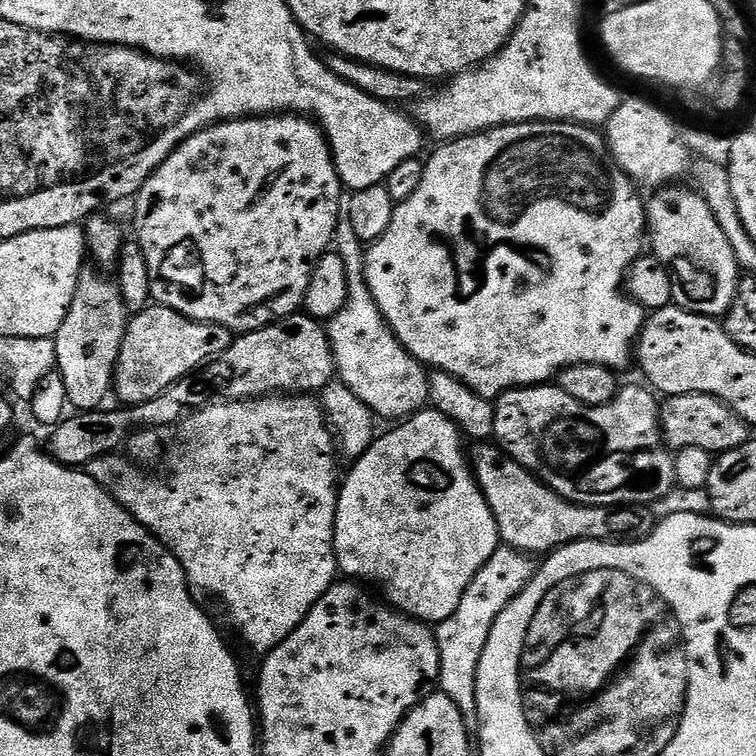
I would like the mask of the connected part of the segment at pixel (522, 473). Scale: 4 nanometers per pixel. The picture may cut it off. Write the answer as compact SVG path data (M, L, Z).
M480 442L470 452L470 467L472 475L476 478L476 485L482 490L486 502L496 519L500 531L501 541L507 547L514 548L525 554L551 554L557 548L566 544L573 544L576 540L606 540L609 542L623 542L633 544L651 536L658 520L653 509L648 506L621 506L618 508L603 508L593 504L574 504L559 496L553 488L548 487L532 472L527 472L513 456L508 455L499 444L495 442Z

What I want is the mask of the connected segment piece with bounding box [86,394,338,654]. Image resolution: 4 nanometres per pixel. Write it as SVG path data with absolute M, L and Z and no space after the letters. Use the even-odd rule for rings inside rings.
M273 394L258 400L230 400L223 404L210 404L200 408L183 421L179 429L184 441L172 456L172 473L161 480L155 480L139 464L132 463L124 454L103 456L86 466L89 476L105 488L126 511L139 522L147 532L152 533L169 552L178 558L182 570L188 576L193 589L201 588L212 596L217 596L228 607L232 624L240 631L240 636L259 654L267 654L277 648L285 638L310 614L310 610L332 587L338 576L336 555L334 554L334 526L336 525L336 498L338 495L338 476L336 480L336 454L338 444L334 432L325 417L325 411L308 394Z

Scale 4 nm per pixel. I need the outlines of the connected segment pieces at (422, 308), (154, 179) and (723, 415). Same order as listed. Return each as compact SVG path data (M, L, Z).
M531 120L531 121L530 121L530 123L528 123L528 124L503 124L503 125L502 125L502 126L498 126L498 127L497 127L497 128L491 128L491 129L490 129L490 131L489 131L489 132L475 132L475 133L474 133L474 134L473 134L473 136L464 136L464 137L463 137L463 138L462 138L462 139L460 139L460 140L449 140L449 141L447 141L447 142L444 142L444 143L441 143L441 144L440 144L440 145L439 145L439 147L440 147L440 149L438 149L438 150L437 150L437 152L436 152L436 153L434 153L434 154L433 154L433 156L432 156L432 157L430 157L430 158L429 158L429 157L427 157L427 160L426 160L426 163L425 163L425 165L424 165L424 173L423 173L423 174L422 174L422 182L421 182L421 184L419 184L419 185L418 185L418 190L414 190L414 194L410 194L410 198L406 198L406 199L405 199L405 200L404 200L404 201L402 201L402 203L401 203L401 204L397 204L397 205L395 205L395 207L393 207L393 210L392 210L392 221L391 221L391 222L390 222L390 226L389 226L389 227L388 227L388 229L387 229L387 230L386 230L386 234L382 234L382 238L378 238L378 239L377 239L377 240L374 240L374 241L371 241L371 244L370 244L370 247L369 247L369 248L368 248L368 249L367 249L367 252L366 252L366 255L365 255L365 257L364 257L364 270L365 270L365 282L366 282L366 283L368 283L368 284L369 284L369 288L370 288L370 294L372 294L372 295L373 295L373 298L374 298L374 302L376 302L376 303L377 303L377 306L379 306L379 307L380 307L380 310L381 310L381 313L382 313L382 315L384 315L384 318L385 318L385 320L386 320L386 321L387 321L387 323L388 323L388 324L389 324L389 326L390 326L390 327L391 327L391 328L392 328L392 330L393 330L393 333L394 333L394 334L395 334L395 335L396 335L396 336L397 336L397 338L398 338L398 339L399 339L399 340L400 340L400 342L401 342L401 344L402 344L402 346L403 346L403 347L404 347L404 348L405 348L405 349L406 349L406 350L407 350L407 351L408 351L408 352L409 352L409 353L410 353L410 355L412 355L412 356L413 356L413 358L414 358L414 359L416 359L416 360L418 360L418 361L420 361L420 363L421 363L421 364L423 364L423 365L425 365L425 366L427 366L427 367L428 367L428 368L429 368L429 369L432 369L432 370L435 370L435 371L438 371L438 372L445 372L445 373L446 373L446 374L450 374L450 375L451 375L451 376L453 376L453 377L454 377L454 378L458 378L458 379L459 379L459 380L460 380L460 381L462 381L462 382L463 382L463 383L464 383L464 384L465 384L465 385L466 385L466 386L470 386L470 387L471 387L471 388L472 388L472 389L474 389L474 391L475 391L475 392L477 392L477 393L478 393L478 394L482 394L482 395L483 395L483 396L486 396L486 397L489 397L489 398L499 398L499 397L501 397L501 396L503 396L503 395L504 395L504 393L505 393L505 392L507 392L507 391L509 391L509 390L511 390L511 389L513 389L513 388L515 388L515 387L517 387L517 386L544 386L544 385L547 385L547 384L548 384L548 383L549 383L549 382L552 382L552 381L555 381L555 380L556 380L556 379L557 379L557 377L559 377L559 375L560 375L560 370L561 370L561 369L562 369L562 368L569 368L569 367L570 367L570 366L574 366L574 365L575 365L575 364L593 364L593 365L594 365L594 366L606 366L606 367L607 367L607 368L610 368L610 369L613 369L613 370L621 370L621 369L620 369L620 368L624 368L624 367L626 367L626 366L627 366L627 364L628 364L628 363L630 363L630 362L631 362L631 363L633 363L633 360L634 360L634 349L635 349L635 347L636 347L636 341L637 341L637 340L639 340L639 338L640 338L640 331L642 331L642 330L643 330L643 329L644 329L644 321L645 321L645 319L646 319L646 310L645 310L645 309L644 309L644 308L643 308L643 306L641 306L641 304L637 304L637 303L636 303L636 301L635 301L635 300L633 300L633 299L632 299L632 297L631 297L631 296L629 296L629 295L628 295L628 293L627 293L627 291L624 291L624 290L622 290L622 289L623 289L623 288L624 288L624 287L625 287L625 284L626 284L626 277L627 277L627 274L628 274L628 269L629 269L629 268L631 268L631 266L632 266L632 264L633 264L633 263L634 263L634 262L635 262L635 260L636 260L636 259L638 259L638 257L639 257L639 256L641 256L641 254L642 254L642 253L643 253L643 252L644 252L644 251L645 251L645 248L646 248L646 204L645 204L645 201L644 201L644 200L643 200L643 199L642 199L642 200L641 200L641 201L640 201L640 196L639 196L639 194L638 194L638 193L636 193L636 191L638 191L638 188L637 188L637 185L636 185L636 184L635 184L635 183L634 183L634 181L632 181L632 180L631 180L631 178L629 178L629 177L628 177L628 175L627 175L627 174L626 174L626 173L625 173L625 172L623 172L623 171L622 171L622 169L620 169L620 168L617 168L617 167L615 167L615 166L609 166L609 168L607 168L607 166L606 166L606 165L604 165L604 164L603 164L603 162L602 162L602 161L600 161L600 160L604 160L604 159L605 159L605 160L606 160L606 161L607 161L607 160L608 160L608 159L609 159L609 156L610 156L610 149L609 149L609 147L608 147L608 142L607 142L607 139L605 139L605 137L604 137L604 136L603 136L603 135L601 135L601 133L600 133L600 136L599 136L599 134L598 134L598 133L596 133L596 132L599 132L599 131L597 131L597 129L596 129L596 128L595 128L595 127L592 127L592 126L589 126L589 125L587 125L587 124L574 124L574 123L571 123L571 122L553 122L553 121L550 121L550 120Z
M273 114L271 116L258 116L242 120L226 120L222 124L214 124L211 128L205 128L192 136L186 137L183 142L168 155L166 162L162 162L162 166L158 166L150 174L150 178L140 187L139 192L137 192L134 197L134 203L136 203L136 236L134 236L134 240L135 243L140 245L142 254L146 258L146 266L150 270L150 290L152 291L153 301L161 308L169 308L178 314L182 314L186 318L197 320L203 324L217 324L223 328L230 329L234 334L253 332L259 328L265 328L268 324L273 324L275 320L284 320L288 316L299 313L306 298L306 290L310 286L310 278L312 277L314 266L320 261L320 257L329 251L330 245L333 243L336 227L339 224L341 197L342 185L340 183L340 176L336 173L336 163L332 160L332 147L328 145L328 138L324 135L323 128L311 118L305 118L300 114Z
M686 394L670 396L660 404L660 431L669 449L679 450L686 446L698 446L713 454L729 452L748 443L750 426L740 416L736 416L721 400L706 394Z

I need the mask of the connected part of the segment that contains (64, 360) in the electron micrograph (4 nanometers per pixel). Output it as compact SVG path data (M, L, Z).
M91 270L81 272L66 322L62 322L54 337L57 348L55 371L65 383L67 403L80 412L99 409L103 405L100 403L113 391L116 363L130 319L119 287L109 280L103 280Z

